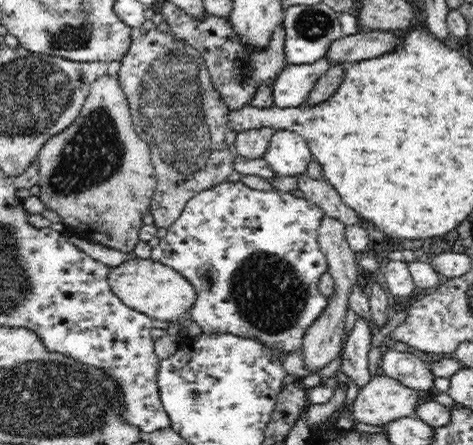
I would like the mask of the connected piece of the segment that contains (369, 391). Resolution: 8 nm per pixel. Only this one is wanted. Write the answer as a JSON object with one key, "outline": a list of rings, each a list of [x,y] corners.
{"outline":[[[376,375],[359,393],[349,414],[353,419],[372,426],[412,417],[417,410],[419,392],[389,376]]]}

